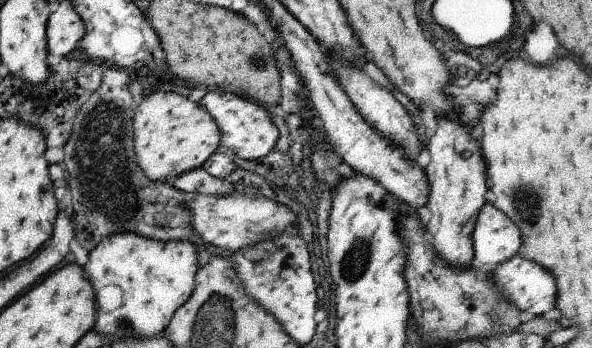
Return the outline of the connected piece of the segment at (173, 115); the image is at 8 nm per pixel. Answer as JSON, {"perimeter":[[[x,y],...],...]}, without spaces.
{"perimeter":[[[156,91],[146,95],[132,115],[134,119],[134,153],[136,161],[146,171],[146,177],[160,183],[170,183],[186,171],[200,169],[216,147],[220,147],[222,131],[214,117],[200,103],[178,93]]]}

